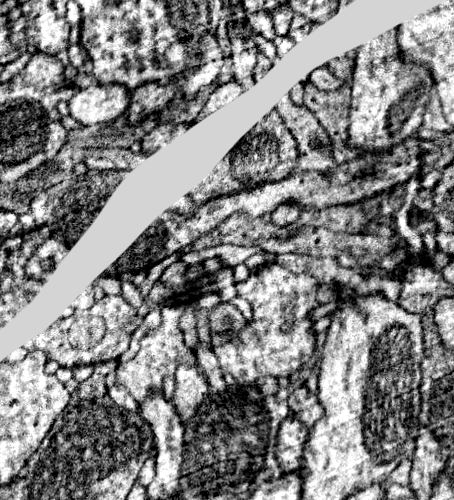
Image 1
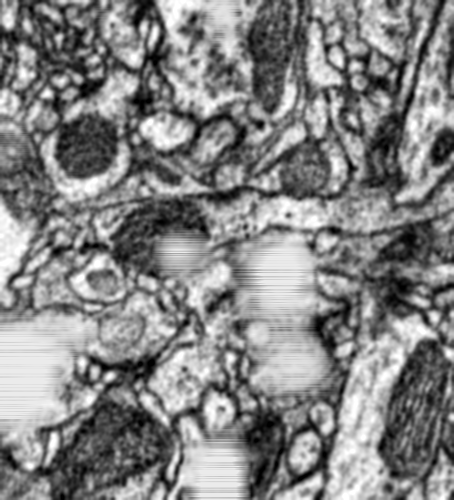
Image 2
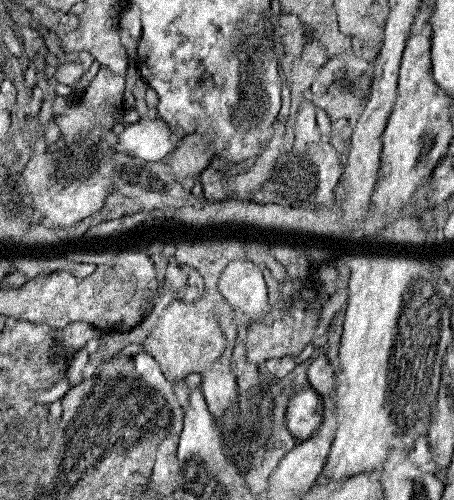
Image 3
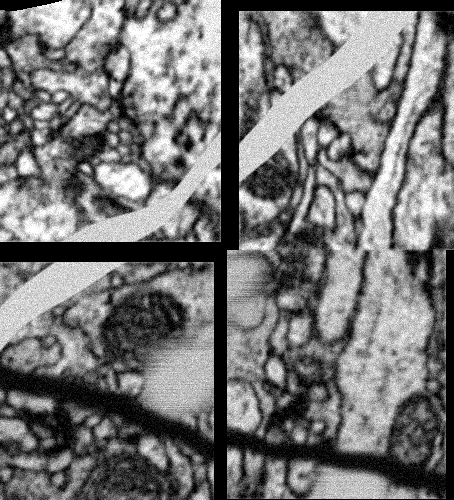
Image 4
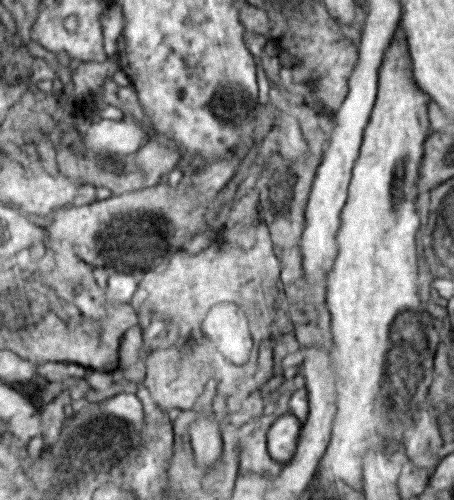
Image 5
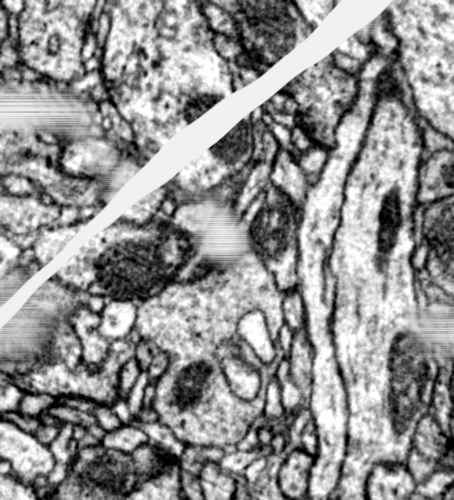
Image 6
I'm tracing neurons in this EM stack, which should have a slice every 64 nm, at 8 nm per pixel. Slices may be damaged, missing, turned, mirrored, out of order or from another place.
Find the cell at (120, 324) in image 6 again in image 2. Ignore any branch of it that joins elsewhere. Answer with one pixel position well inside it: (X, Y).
(146, 282)

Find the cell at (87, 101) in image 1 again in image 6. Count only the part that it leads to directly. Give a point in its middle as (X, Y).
(84, 159)

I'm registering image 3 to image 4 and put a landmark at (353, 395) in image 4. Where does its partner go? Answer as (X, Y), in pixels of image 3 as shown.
(359, 272)

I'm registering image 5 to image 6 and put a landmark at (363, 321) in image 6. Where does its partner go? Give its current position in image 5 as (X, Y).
(363, 294)

